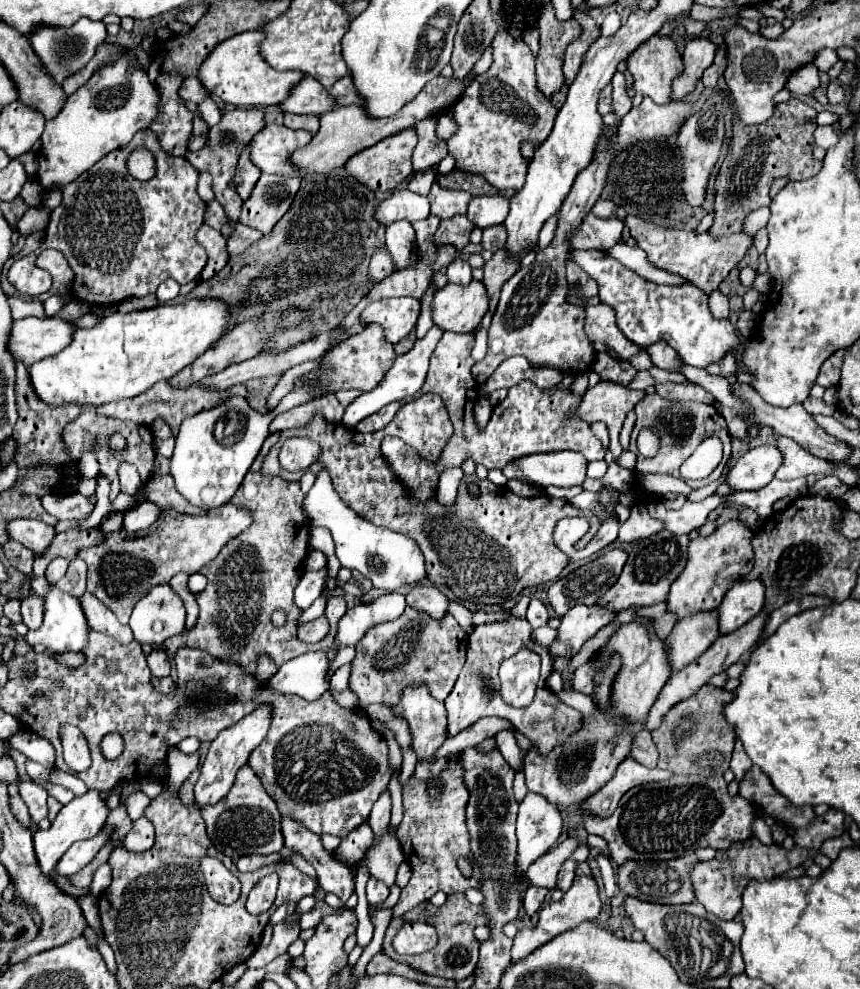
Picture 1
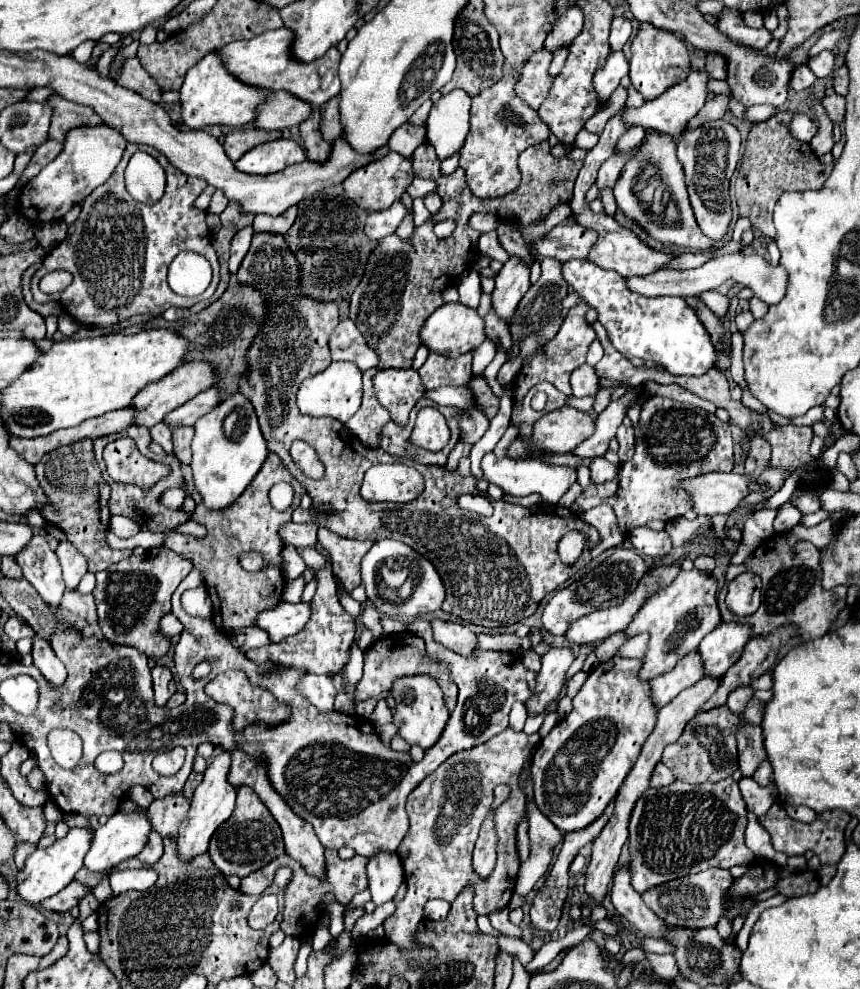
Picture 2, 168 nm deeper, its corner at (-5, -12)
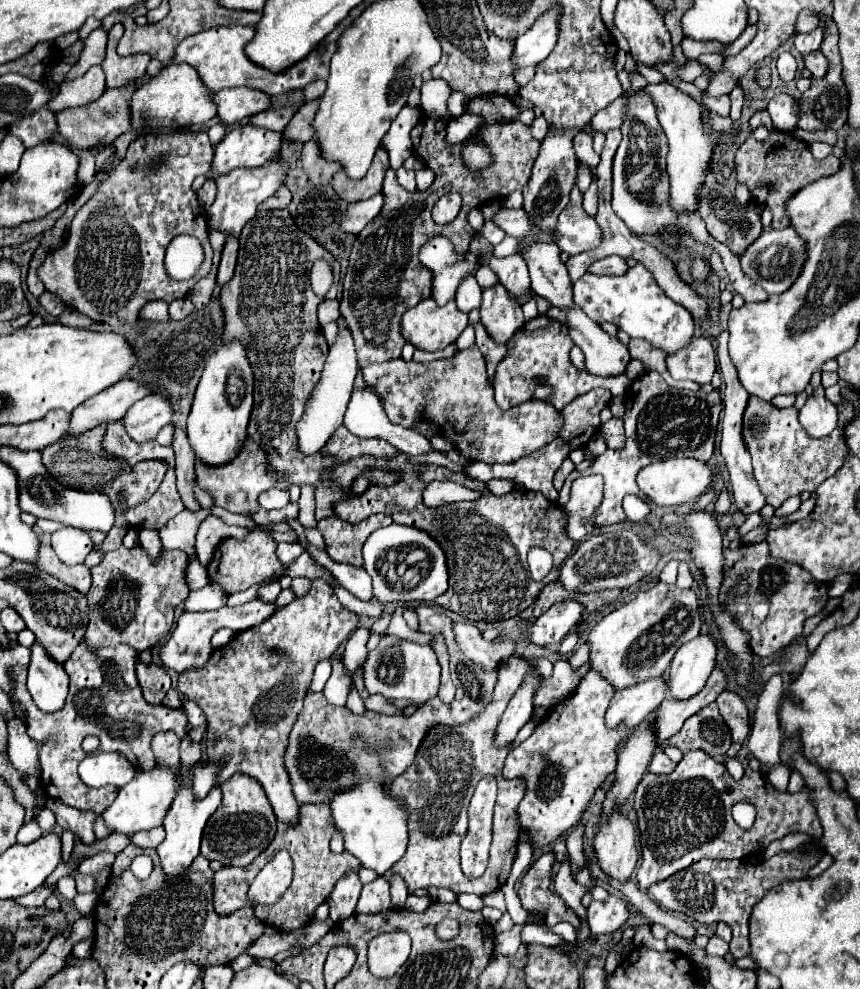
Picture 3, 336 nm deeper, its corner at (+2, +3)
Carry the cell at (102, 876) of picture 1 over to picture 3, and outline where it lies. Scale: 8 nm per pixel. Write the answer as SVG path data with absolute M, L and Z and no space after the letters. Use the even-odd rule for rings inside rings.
M144 854L142 856L136 856L134 862L132 862L132 872L138 878L150 876L150 872L152 872L152 860L148 856L144 856Z

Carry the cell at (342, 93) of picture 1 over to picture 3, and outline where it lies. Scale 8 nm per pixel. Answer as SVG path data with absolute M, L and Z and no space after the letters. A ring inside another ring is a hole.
M310 100L310 102L306 102L306 104L294 114L294 118L288 122L286 130L282 132L284 140L300 142L300 144L314 140L312 120L314 120L316 110L318 110L318 100Z

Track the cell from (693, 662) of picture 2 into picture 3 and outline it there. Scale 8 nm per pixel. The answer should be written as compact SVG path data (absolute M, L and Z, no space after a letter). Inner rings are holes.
M654 678L640 682L636 686L616 690L614 698L610 700L610 706L606 710L606 726L608 728L620 728L634 730L640 722L648 718L650 712L658 708L658 704L666 698L666 680Z

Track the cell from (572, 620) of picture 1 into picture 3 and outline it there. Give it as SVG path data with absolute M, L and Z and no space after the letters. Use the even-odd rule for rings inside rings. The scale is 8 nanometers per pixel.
M530 666L530 676L526 676L526 684L520 686L520 690L514 694L510 700L506 712L502 714L502 720L498 722L496 736L494 736L494 746L504 748L510 746L518 734L518 730L532 718L532 696L538 688L538 672L534 666Z

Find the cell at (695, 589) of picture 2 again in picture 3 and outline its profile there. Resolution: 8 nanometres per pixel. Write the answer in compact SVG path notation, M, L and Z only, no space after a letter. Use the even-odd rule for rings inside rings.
M658 582L650 590L640 592L632 602L628 602L628 604L620 606L618 610L606 614L590 630L590 634L586 638L588 648L590 648L590 658L588 658L590 670L594 670L602 678L610 680L614 690L640 684L642 680L658 678L658 676L662 676L668 670L670 660L674 658L676 650L682 644L690 642L692 638L696 638L700 634L700 626L702 626L702 620L700 620L700 614L698 614L698 598L696 598L694 590L680 590L676 586Z

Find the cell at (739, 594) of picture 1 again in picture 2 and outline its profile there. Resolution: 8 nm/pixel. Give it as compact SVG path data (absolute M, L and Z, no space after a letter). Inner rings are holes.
M721 621L713 633L709 633L701 645L699 653L705 665L705 675L723 677L725 671L741 657L743 647L749 643L753 625L737 621Z

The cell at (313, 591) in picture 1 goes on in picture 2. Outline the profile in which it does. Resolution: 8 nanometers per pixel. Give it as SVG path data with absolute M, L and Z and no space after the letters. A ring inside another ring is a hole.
M279 603L275 609L267 609L257 617L257 625L269 633L273 643L299 633L309 621L309 603Z

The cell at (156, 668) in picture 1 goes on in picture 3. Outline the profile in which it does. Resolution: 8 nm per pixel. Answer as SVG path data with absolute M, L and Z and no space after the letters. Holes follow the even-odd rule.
M142 662L136 664L136 676L138 676L138 684L142 688L144 700L148 704L162 704L166 692L170 690L170 676L166 672L166 668L162 666L144 666Z

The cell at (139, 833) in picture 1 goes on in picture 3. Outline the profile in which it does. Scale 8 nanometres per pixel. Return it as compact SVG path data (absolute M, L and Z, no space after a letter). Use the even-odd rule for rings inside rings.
M158 826L158 828L152 828L148 832L136 832L132 836L132 842L140 848L156 848L160 842L164 840L164 828Z

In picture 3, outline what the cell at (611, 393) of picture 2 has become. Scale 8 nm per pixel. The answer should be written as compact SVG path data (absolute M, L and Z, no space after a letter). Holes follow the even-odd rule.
M594 388L560 410L564 426L558 432L558 438L570 444L570 452L576 448L586 448L588 440L598 432L600 410L604 410L610 404L610 398L610 390Z

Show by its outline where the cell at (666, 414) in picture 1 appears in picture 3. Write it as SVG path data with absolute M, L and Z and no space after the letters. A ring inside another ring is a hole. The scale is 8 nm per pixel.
M646 372L644 376L640 376L632 382L630 390L624 396L624 404L626 404L626 414L624 414L626 446L616 452L606 450L584 472L574 470L566 478L562 490L559 491L558 504L565 504L570 497L572 482L578 476L600 474L604 478L604 498L602 498L600 506L596 508L596 512L592 514L594 526L608 526L608 524L624 522L626 516L622 510L622 498L626 494L636 494L644 502L650 500L640 492L640 488L636 484L636 476L644 466L648 466L652 462L668 460L668 458L678 458L678 456L708 462L714 452L716 424L718 424L718 414L722 410L722 400L720 400L718 390L712 390L710 394L706 394L702 390L698 390L698 392L676 390L676 388L670 388L662 380L662 376L658 376L658 372Z

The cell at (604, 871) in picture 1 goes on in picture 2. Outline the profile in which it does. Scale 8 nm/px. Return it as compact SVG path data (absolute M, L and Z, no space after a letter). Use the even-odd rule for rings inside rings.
M641 939L641 947L643 951L653 951L653 953L673 953L673 947L669 943L657 939Z

